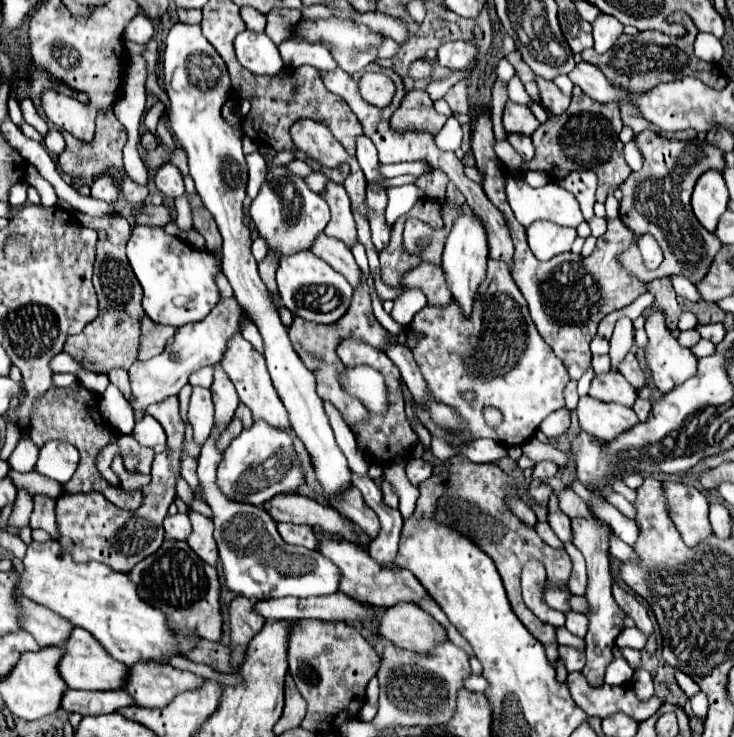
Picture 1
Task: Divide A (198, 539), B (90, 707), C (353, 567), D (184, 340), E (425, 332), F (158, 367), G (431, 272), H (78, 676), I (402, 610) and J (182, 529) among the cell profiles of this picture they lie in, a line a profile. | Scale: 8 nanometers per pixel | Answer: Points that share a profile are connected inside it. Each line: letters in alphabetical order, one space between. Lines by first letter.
A
B
C
D F
E
G
H
I
J

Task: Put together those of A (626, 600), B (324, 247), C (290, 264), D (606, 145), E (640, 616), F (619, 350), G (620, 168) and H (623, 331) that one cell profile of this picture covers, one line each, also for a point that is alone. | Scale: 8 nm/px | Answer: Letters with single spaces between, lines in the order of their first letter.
A E
B
C
D G
F H

